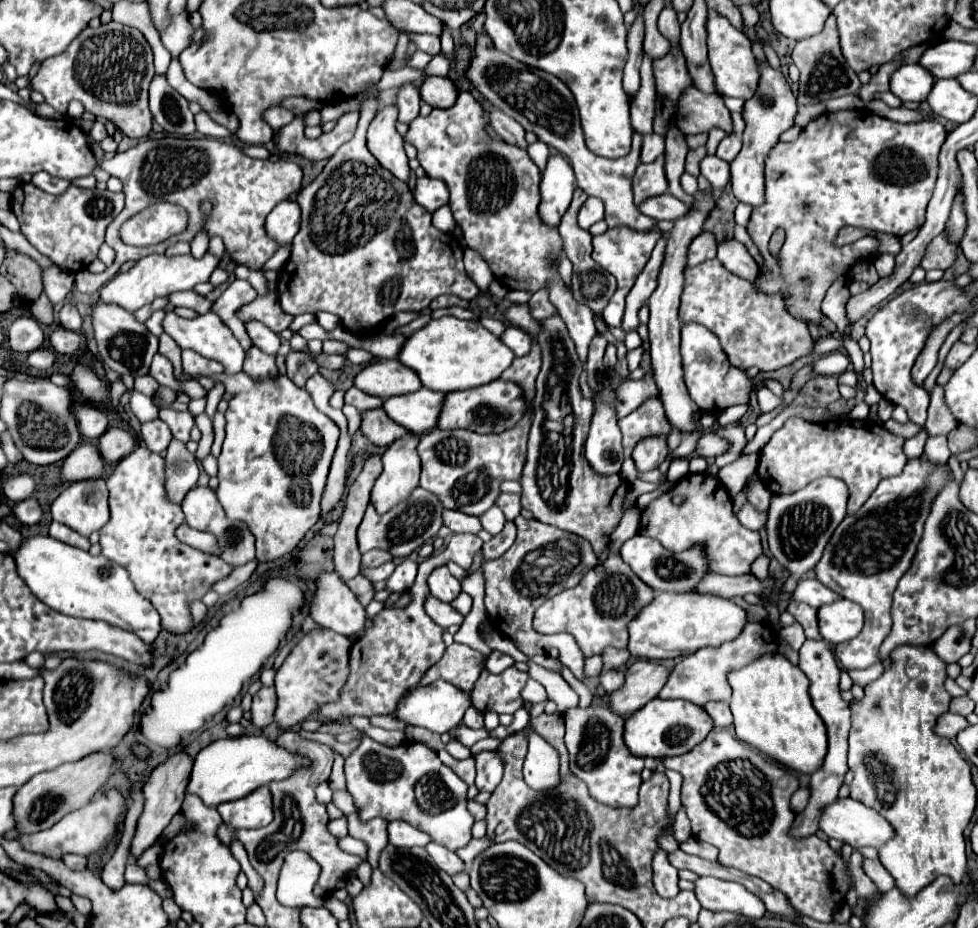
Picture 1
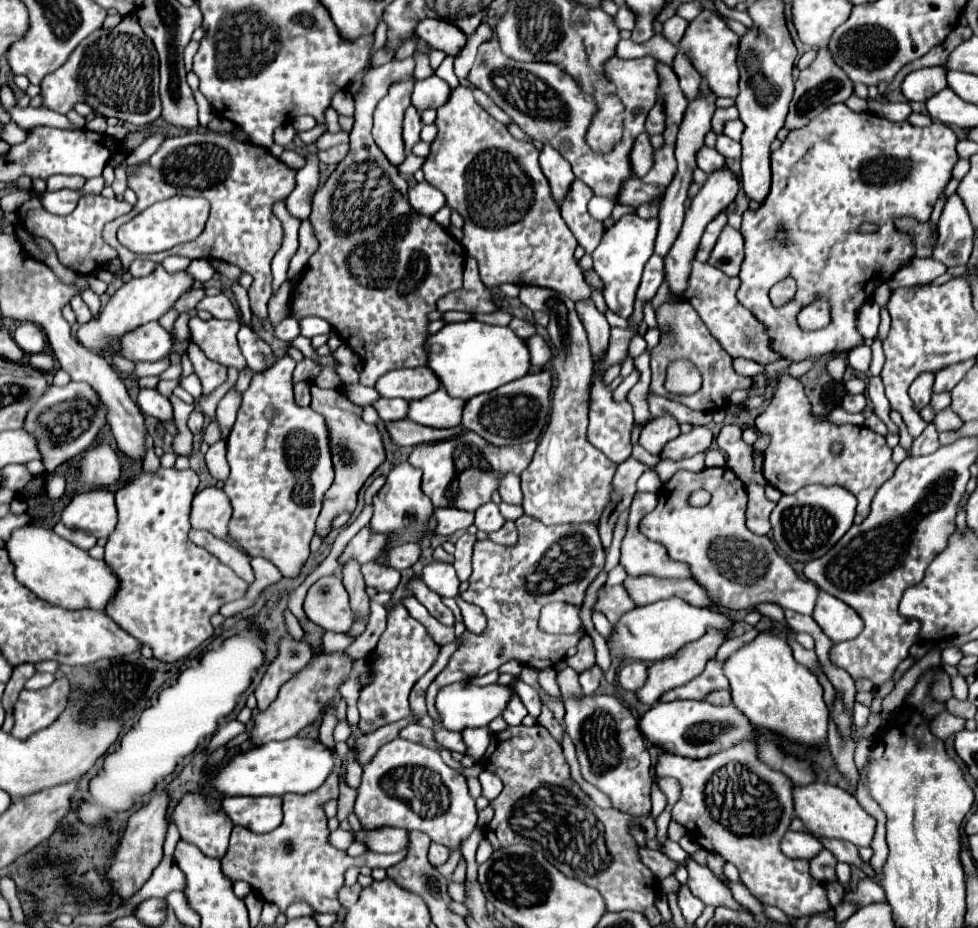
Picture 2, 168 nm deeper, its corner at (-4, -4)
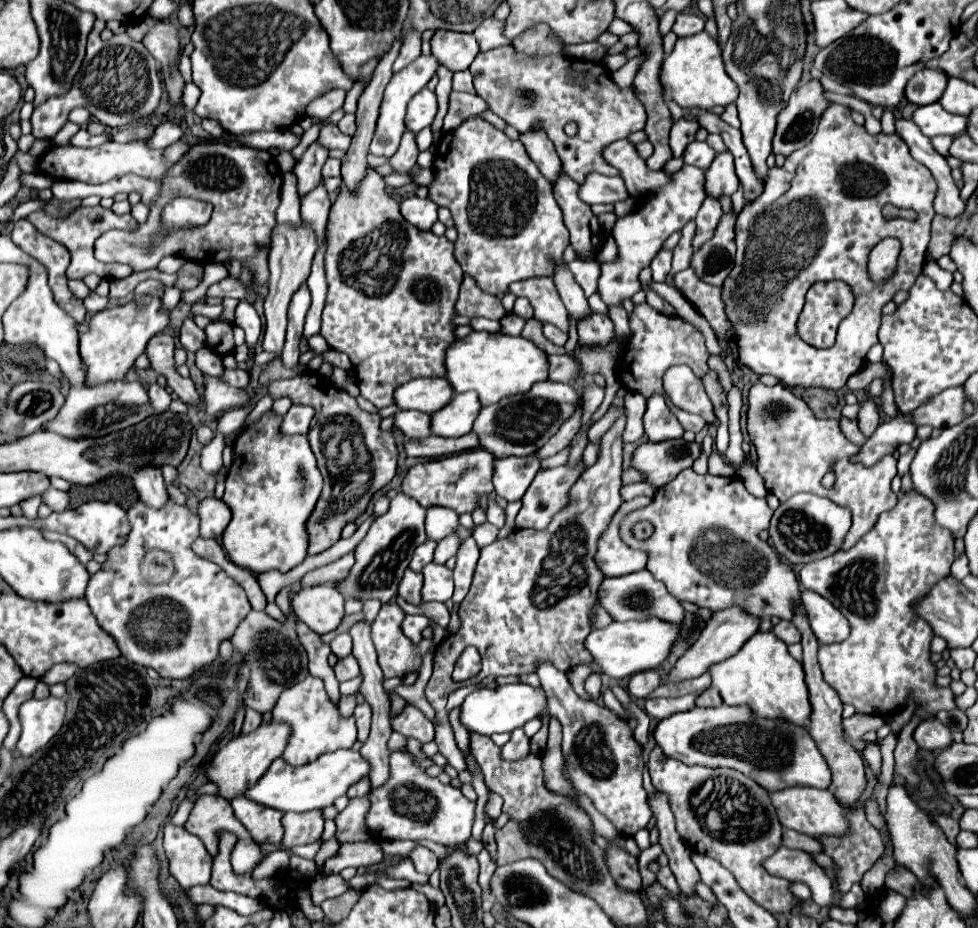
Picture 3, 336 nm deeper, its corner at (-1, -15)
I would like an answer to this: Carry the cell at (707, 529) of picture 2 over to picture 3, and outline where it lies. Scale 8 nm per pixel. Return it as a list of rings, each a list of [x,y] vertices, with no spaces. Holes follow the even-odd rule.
[[[692,468],[680,472],[670,484],[664,484],[656,490],[652,502],[646,508],[638,508],[626,514],[620,522],[620,538],[636,550],[644,550],[648,554],[648,570],[656,580],[664,582],[668,592],[678,600],[688,600],[700,608],[708,608],[712,612],[740,606],[742,610],[760,616],[772,618],[778,616],[782,620],[790,620],[794,614],[794,604],[800,602],[800,584],[792,568],[780,562],[778,554],[770,548],[768,542],[762,542],[758,534],[768,530],[772,518],[772,510],[766,504],[766,498],[752,496],[742,478],[738,476],[712,476],[712,474],[696,474]],[[638,520],[648,520],[654,524],[654,534],[648,540],[636,540],[630,532],[632,524]]]

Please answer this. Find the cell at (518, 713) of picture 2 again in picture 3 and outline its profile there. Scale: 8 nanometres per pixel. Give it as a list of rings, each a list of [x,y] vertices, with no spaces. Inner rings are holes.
[[[522,728],[514,730],[510,742],[506,746],[502,746],[502,750],[500,750],[500,756],[510,762],[524,760],[528,754],[530,754],[530,738],[524,734]]]

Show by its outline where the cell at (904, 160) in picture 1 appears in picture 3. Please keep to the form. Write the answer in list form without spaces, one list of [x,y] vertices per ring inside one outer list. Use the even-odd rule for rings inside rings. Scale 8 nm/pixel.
[[[830,102],[820,118],[820,126],[812,142],[806,144],[806,148],[792,152],[782,168],[770,168],[764,192],[756,200],[748,202],[738,214],[738,252],[734,268],[722,286],[722,302],[734,328],[738,360],[754,374],[772,374],[786,386],[818,386],[824,390],[840,390],[848,378],[866,364],[868,350],[878,342],[882,306],[888,304],[896,292],[908,290],[922,272],[926,248],[930,242],[930,222],[934,218],[934,192],[936,184],[930,176],[930,170],[910,156],[906,142],[898,134],[872,136],[864,126],[858,126],[852,120],[848,106]],[[884,204],[912,208],[916,210],[918,218],[886,220],[882,216]],[[888,236],[898,238],[902,244],[898,270],[896,276],[890,278],[884,286],[874,286],[874,282],[866,276],[866,260],[870,250]],[[818,280],[842,280],[850,284],[856,296],[854,312],[842,320],[836,344],[826,350],[812,348],[796,332],[796,320],[802,310],[806,290]]]

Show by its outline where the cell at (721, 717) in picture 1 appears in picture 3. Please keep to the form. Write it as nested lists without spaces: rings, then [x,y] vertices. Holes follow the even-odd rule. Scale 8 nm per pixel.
[[[714,686],[706,688],[696,698],[696,706],[718,706],[718,704],[722,704],[722,698],[720,698],[720,694],[718,694],[718,690]]]

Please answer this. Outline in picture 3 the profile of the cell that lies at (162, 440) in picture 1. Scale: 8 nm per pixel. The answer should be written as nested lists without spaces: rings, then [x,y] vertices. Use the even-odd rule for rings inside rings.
[[[152,384],[148,390],[150,390],[150,402],[154,404],[156,412],[168,410],[172,398],[170,398],[170,394],[166,392],[166,388],[162,388],[162,386],[158,386],[158,384]]]

